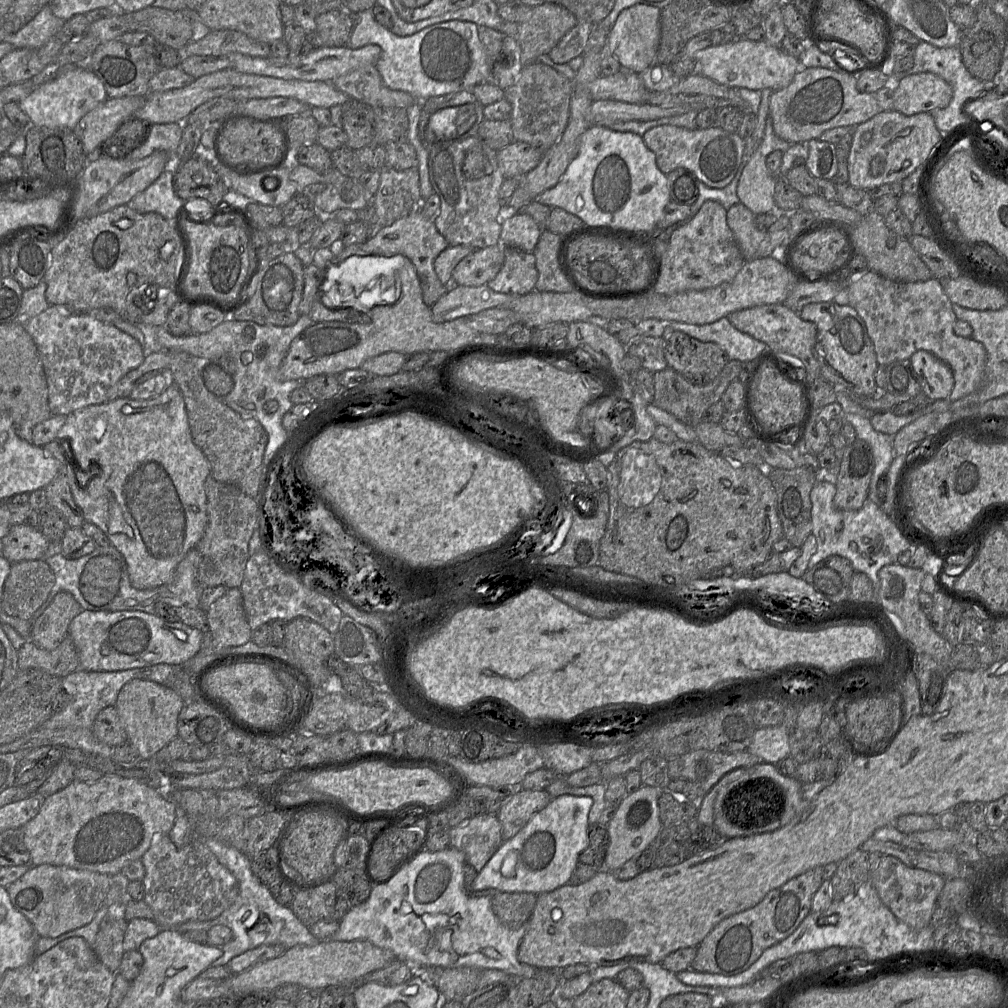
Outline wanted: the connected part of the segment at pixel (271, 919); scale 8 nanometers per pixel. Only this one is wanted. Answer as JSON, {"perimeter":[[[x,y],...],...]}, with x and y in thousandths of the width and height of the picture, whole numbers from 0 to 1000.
{"perimeter":[[[175,800],[175,813],[167,829],[169,830],[173,838],[176,840],[185,839],[186,837],[190,836],[190,834],[201,833],[203,839],[209,843],[209,845],[214,849],[215,853],[221,859],[223,859],[233,869],[233,871],[236,874],[237,888],[234,894],[215,911],[205,914],[187,914],[178,917],[172,921],[160,921],[160,922],[174,922],[177,926],[180,927],[183,927],[188,924],[205,925],[214,918],[221,918],[228,921],[230,923],[231,930],[226,936],[220,938],[221,947],[209,956],[210,959],[224,957],[232,949],[237,948],[242,944],[250,942],[258,938],[281,938],[283,941],[287,941],[293,938],[312,938],[317,934],[312,928],[310,928],[306,920],[293,909],[288,900],[282,900],[274,895],[274,893],[271,891],[268,885],[267,880],[260,878],[257,875],[257,873],[253,870],[253,868],[250,866],[248,860],[248,852],[241,845],[216,833],[211,833],[209,831],[201,831],[201,832],[196,831],[192,827],[191,820],[188,816],[186,810],[182,808],[182,805],[178,803],[176,800]]]}

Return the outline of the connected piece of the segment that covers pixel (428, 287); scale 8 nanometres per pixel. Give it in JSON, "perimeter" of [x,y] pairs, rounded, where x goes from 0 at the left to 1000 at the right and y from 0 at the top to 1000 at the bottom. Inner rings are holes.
{"perimeter":[[[411,208],[411,210],[394,217],[388,223],[379,225],[372,234],[363,240],[349,244],[358,246],[352,251],[377,255],[399,253],[405,256],[413,267],[420,299],[425,305],[429,305],[444,289],[444,285],[438,282],[431,268],[431,259],[438,250],[445,245],[445,242],[434,228],[430,217],[424,216],[416,208]]]}

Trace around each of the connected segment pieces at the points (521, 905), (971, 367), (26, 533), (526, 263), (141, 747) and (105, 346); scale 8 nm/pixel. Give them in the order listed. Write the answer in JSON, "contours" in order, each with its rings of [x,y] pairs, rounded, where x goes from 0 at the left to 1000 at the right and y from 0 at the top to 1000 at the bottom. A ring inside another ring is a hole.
{"contours":[[[[461,856],[459,860],[461,886],[465,890],[486,890],[487,902],[494,913],[505,922],[520,920],[532,897],[533,887],[525,885],[497,885],[492,882],[468,883],[472,863]]],[[[862,268],[855,273],[842,277],[841,296],[841,303],[850,309],[858,320],[860,330],[867,343],[871,362],[880,363],[890,357],[903,356],[909,348],[918,347],[940,361],[945,369],[946,384],[940,395],[942,399],[967,389],[974,382],[978,347],[972,339],[947,331],[946,321],[949,314],[932,277],[925,275],[912,280],[888,280]]],[[[14,520],[2,535],[2,548],[10,559],[40,556],[48,541],[40,526],[27,520]]],[[[502,245],[501,257],[496,269],[482,283],[494,291],[522,293],[530,288],[533,277],[530,251]]],[[[141,674],[125,678],[117,688],[114,698],[126,727],[126,735],[135,742],[140,753],[151,752],[177,730],[177,709],[182,700],[182,693],[173,684]]],[[[50,303],[34,314],[20,316],[20,320],[33,336],[40,352],[46,371],[49,405],[53,412],[66,413],[83,404],[106,399],[107,388],[126,370],[138,364],[146,351],[132,334],[87,311],[69,310]]]]}

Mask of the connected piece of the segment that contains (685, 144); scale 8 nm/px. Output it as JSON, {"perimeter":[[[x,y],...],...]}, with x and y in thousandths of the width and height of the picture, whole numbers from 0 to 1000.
{"perimeter":[[[656,124],[642,129],[637,137],[642,147],[650,153],[651,164],[658,173],[662,174],[671,167],[680,167],[705,187],[718,187],[726,180],[739,147],[739,139],[731,132],[721,131],[712,125],[685,129]]]}

